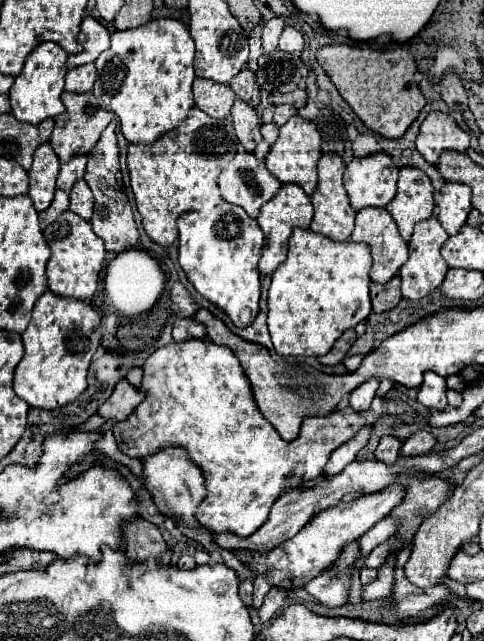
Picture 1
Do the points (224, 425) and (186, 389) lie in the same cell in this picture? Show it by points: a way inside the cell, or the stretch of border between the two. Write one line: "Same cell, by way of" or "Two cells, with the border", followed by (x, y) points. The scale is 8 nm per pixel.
Same cell, by way of (193, 404)

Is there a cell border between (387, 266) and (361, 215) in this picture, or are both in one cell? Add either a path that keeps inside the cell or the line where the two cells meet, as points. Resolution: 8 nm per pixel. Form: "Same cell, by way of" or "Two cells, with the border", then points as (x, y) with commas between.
Same cell, by way of (373, 239)

